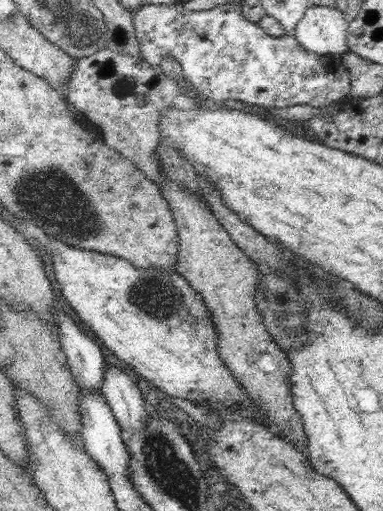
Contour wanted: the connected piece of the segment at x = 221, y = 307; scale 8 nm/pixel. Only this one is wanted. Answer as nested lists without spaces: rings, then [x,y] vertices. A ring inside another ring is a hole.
[[[166,174],[161,175],[158,187],[171,208],[179,235],[174,269],[185,276],[208,306],[219,330],[219,356],[233,372],[235,380],[255,400],[257,408],[267,414],[269,429],[276,431],[279,437],[289,440],[300,453],[308,456],[308,437],[302,417],[292,404],[288,385],[290,365],[287,354],[263,324],[263,316],[255,302],[257,281],[261,275],[258,263],[253,262],[232,241],[215,214],[197,195],[172,181]]]

